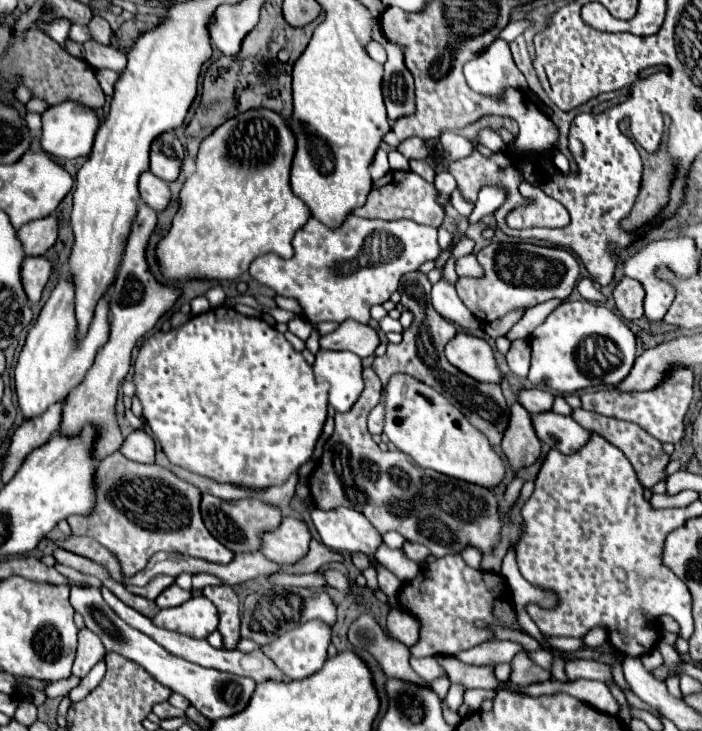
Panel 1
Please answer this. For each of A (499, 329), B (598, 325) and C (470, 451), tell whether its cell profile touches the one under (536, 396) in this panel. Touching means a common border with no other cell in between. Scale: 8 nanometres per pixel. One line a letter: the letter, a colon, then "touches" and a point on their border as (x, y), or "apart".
A: apart
B: touches (546, 388)
C: apart

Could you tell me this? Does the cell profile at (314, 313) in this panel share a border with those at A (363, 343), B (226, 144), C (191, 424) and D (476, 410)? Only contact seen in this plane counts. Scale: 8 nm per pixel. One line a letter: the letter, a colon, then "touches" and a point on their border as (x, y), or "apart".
A: touches (356, 320)
B: touches (276, 253)
C: apart
D: touches (402, 275)

